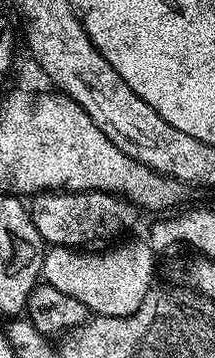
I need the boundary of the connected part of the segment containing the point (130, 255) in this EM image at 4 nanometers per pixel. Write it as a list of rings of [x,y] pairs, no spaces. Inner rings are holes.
[[[146,240],[125,242],[92,251],[52,246],[45,252],[42,278],[53,288],[82,301],[92,314],[130,316],[142,307],[143,298],[154,284],[157,255]]]

